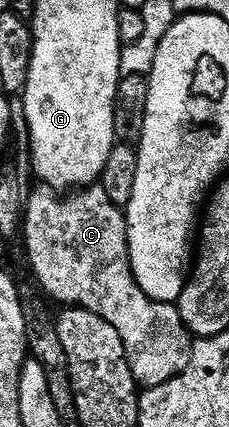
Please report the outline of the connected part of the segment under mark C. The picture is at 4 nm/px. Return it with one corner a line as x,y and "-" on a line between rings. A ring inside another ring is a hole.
44,186
34,187
29,193
23,221
23,240
25,236
25,252
33,267
32,279
50,301
58,300
61,306
86,308
88,312
102,316
108,324
115,326
119,338
123,338
131,374
142,389
170,384
180,372
187,370
193,353
194,337
185,327
176,304
160,304
137,285
129,261
129,227
124,211
107,198
100,186
70,195
73,196
70,200
60,200
57,196
60,195

